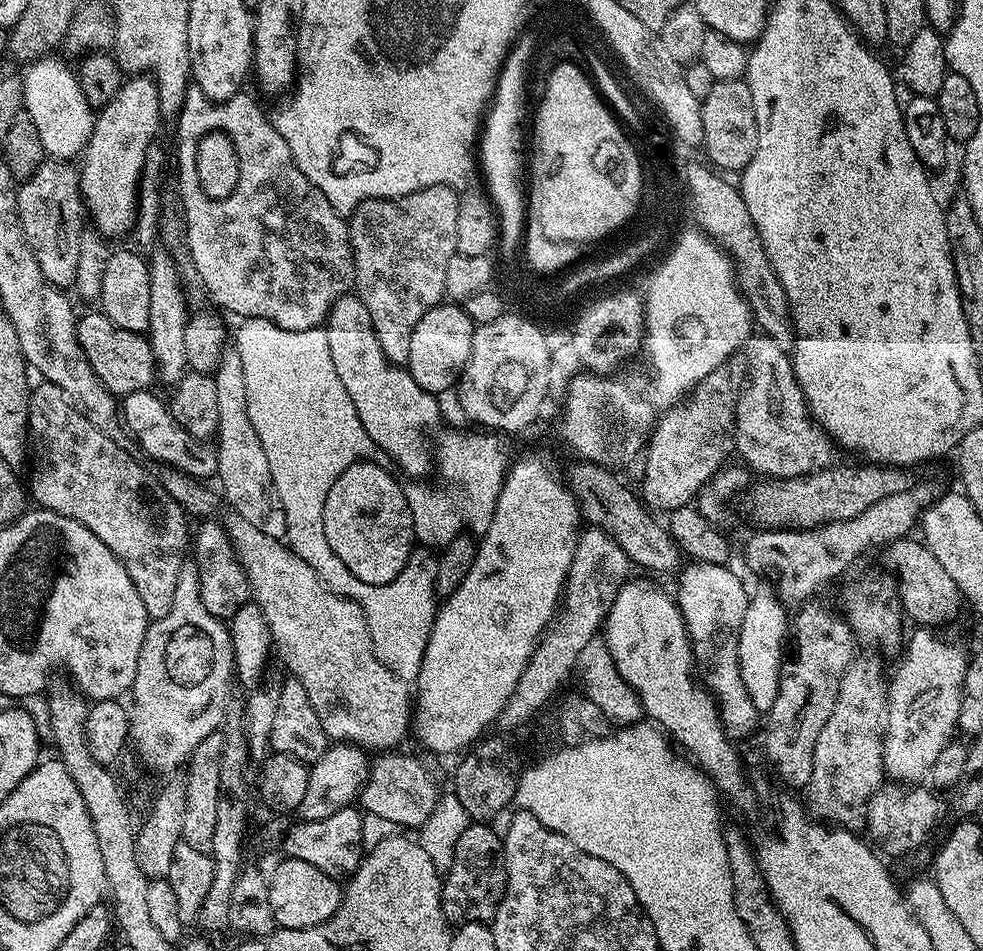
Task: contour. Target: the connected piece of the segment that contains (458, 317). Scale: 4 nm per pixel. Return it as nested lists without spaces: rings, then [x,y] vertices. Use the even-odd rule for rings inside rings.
[[[441,302],[431,308],[414,326],[414,338],[410,338],[410,358],[406,365],[409,374],[422,386],[422,390],[441,394],[447,388],[455,389],[465,366],[470,362],[470,350],[474,346],[477,325],[456,302]]]

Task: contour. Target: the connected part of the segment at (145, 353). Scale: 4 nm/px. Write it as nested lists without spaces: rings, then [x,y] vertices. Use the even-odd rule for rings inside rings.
[[[99,310],[81,315],[76,321],[76,337],[98,378],[112,391],[112,395],[123,398],[135,392],[146,392],[158,380],[158,365],[154,350],[147,335],[122,330]]]

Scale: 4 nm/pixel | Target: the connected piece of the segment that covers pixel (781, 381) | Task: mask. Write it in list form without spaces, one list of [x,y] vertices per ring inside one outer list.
[[[752,334],[742,349],[742,356],[748,359],[748,385],[736,401],[735,455],[740,455],[753,473],[761,472],[761,477],[773,480],[833,467],[837,463],[837,445],[812,419],[792,369],[791,355],[769,336]]]

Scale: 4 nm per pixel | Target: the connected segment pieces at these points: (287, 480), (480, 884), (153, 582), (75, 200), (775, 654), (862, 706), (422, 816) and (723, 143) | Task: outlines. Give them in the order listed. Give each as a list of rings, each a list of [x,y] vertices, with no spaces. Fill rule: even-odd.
[[[257,316],[245,319],[244,324],[236,332],[234,346],[242,358],[242,370],[246,374],[246,402],[250,422],[254,422],[254,430],[258,430],[258,438],[262,442],[262,450],[266,450],[266,462],[270,462],[270,474],[274,482],[274,490],[282,502],[282,510],[286,514],[286,543],[310,570],[318,574],[318,578],[331,592],[346,596],[356,601],[364,612],[370,630],[370,642],[378,662],[386,666],[399,680],[414,682],[422,670],[422,658],[426,650],[426,642],[430,638],[432,624],[438,611],[438,559],[431,551],[413,551],[406,566],[389,584],[367,584],[362,582],[330,550],[330,542],[326,538],[324,511],[326,510],[326,494],[330,494],[330,486],[352,464],[358,464],[374,457],[374,463],[391,469],[391,458],[378,451],[376,443],[366,434],[366,426],[362,426],[362,418],[358,418],[358,410],[354,410],[354,402],[350,402],[350,394],[346,394],[346,386],[338,378],[338,370],[334,370],[334,362],[330,359],[330,342],[326,342],[326,330],[323,326],[291,332],[274,322],[263,320]]]
[[[472,822],[462,838],[458,838],[454,862],[443,873],[440,886],[442,910],[449,925],[488,924],[496,917],[508,875],[504,865],[504,841],[501,833],[492,827],[488,822]]]
[[[40,382],[40,385],[31,389],[28,397],[28,422],[30,425],[30,436],[34,441],[34,452],[40,455],[40,461],[32,468],[32,484],[30,480],[30,496],[37,500],[41,509],[57,512],[66,518],[78,521],[82,526],[86,526],[86,530],[93,532],[100,541],[108,547],[113,554],[117,556],[122,563],[124,569],[130,574],[130,582],[134,582],[134,586],[138,590],[138,594],[142,598],[142,602],[146,606],[146,614],[149,621],[161,620],[166,618],[166,614],[170,614],[170,606],[174,606],[174,589],[178,586],[178,570],[182,570],[182,566],[186,563],[187,554],[190,552],[190,524],[188,528],[189,517],[184,511],[183,504],[174,502],[174,498],[170,498],[170,494],[166,494],[166,490],[160,483],[156,481],[155,475],[151,471],[148,472],[127,452],[121,441],[112,440],[109,436],[104,436],[102,430],[98,430],[98,426],[90,423],[80,411],[71,404],[66,398],[66,394],[62,394],[59,386],[47,382]]]
[[[45,159],[33,176],[19,185],[18,214],[22,230],[28,239],[42,274],[53,286],[68,290],[75,285],[78,270],[78,250],[80,249],[80,215],[86,209],[80,198],[80,173],[71,163],[62,160]]]
[[[775,595],[751,597],[746,616],[742,621],[741,638],[738,645],[738,661],[743,685],[760,714],[767,713],[780,685],[780,666],[786,641],[790,636],[790,616],[784,613],[785,605]]]
[[[857,655],[844,671],[838,690],[838,702],[834,702],[834,714],[830,714],[818,742],[814,745],[814,774],[806,789],[807,807],[815,819],[829,825],[849,830],[860,830],[867,825],[872,799],[886,780],[884,771],[884,735],[888,732],[888,684],[884,664],[876,656]]]
[[[380,754],[380,756],[371,761],[368,780],[364,784],[364,788],[360,791],[358,801],[359,807],[363,809],[369,816],[377,816],[378,818],[386,818],[387,821],[399,826],[401,829],[412,828],[419,830],[426,822],[426,818],[430,818],[430,814],[434,812],[434,806],[438,799],[438,791],[436,792],[436,784],[432,781],[432,776],[415,760],[412,756],[392,756],[396,754]]]
[[[747,79],[716,81],[714,86],[710,86],[710,94],[706,94],[700,110],[704,135],[702,152],[708,155],[707,163],[724,174],[743,172],[750,158],[754,158],[754,150],[758,150],[758,122],[754,94]]]

